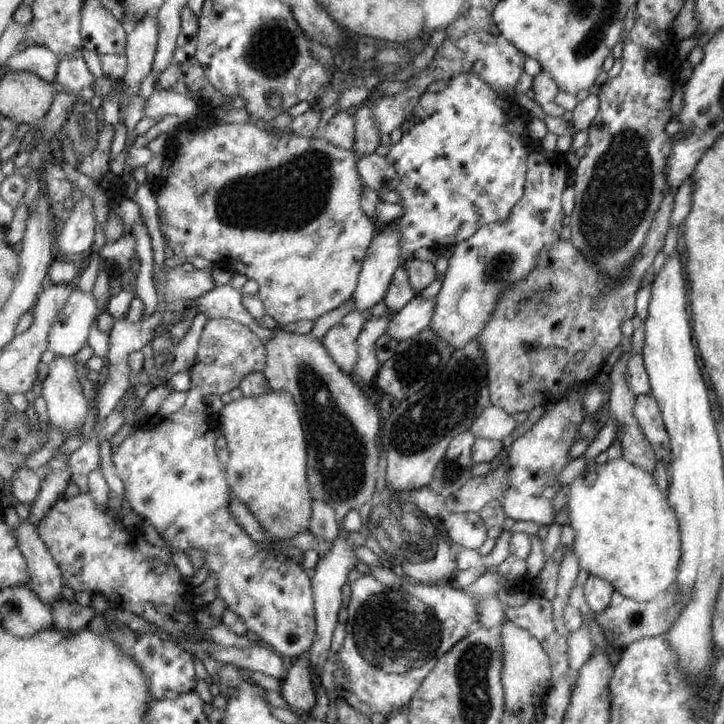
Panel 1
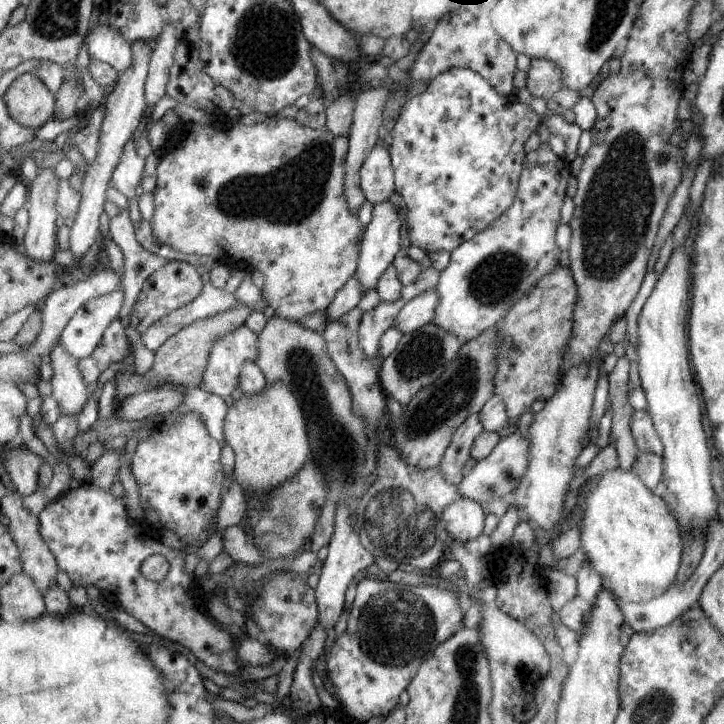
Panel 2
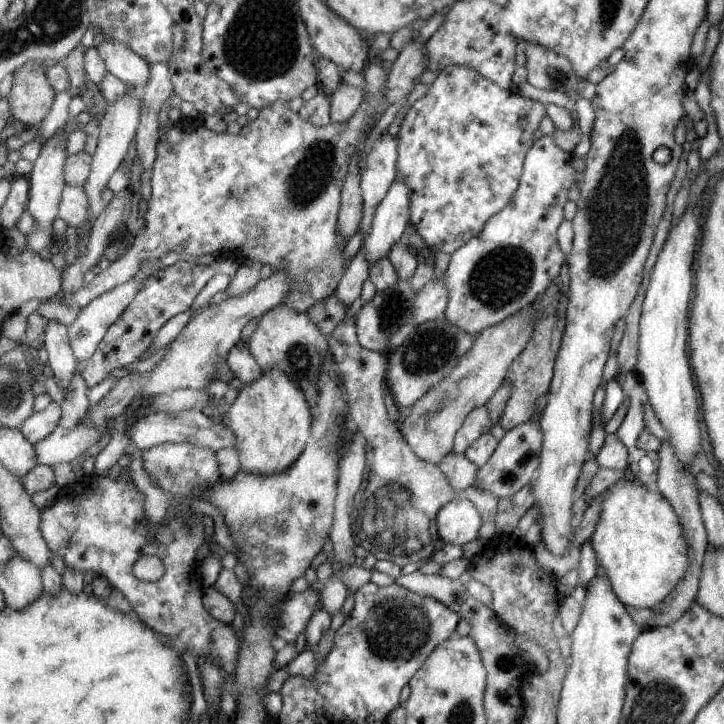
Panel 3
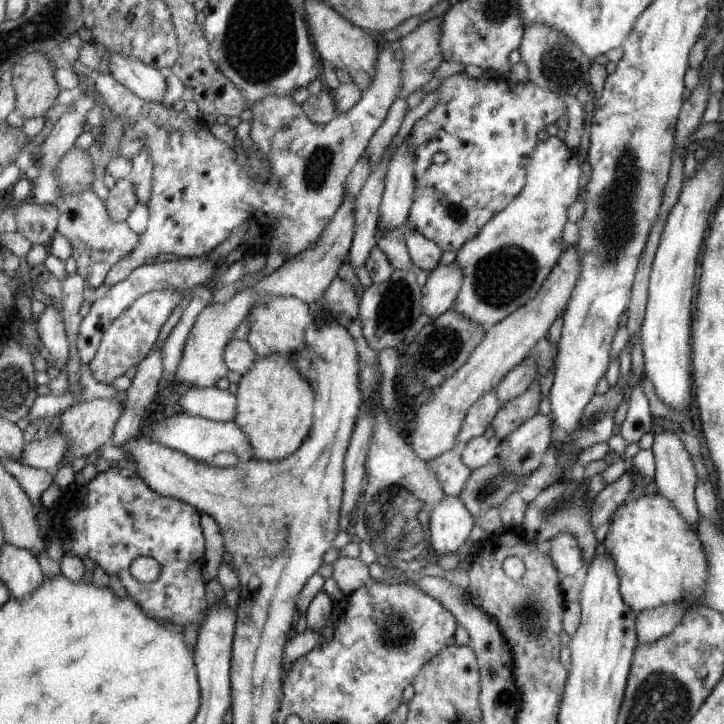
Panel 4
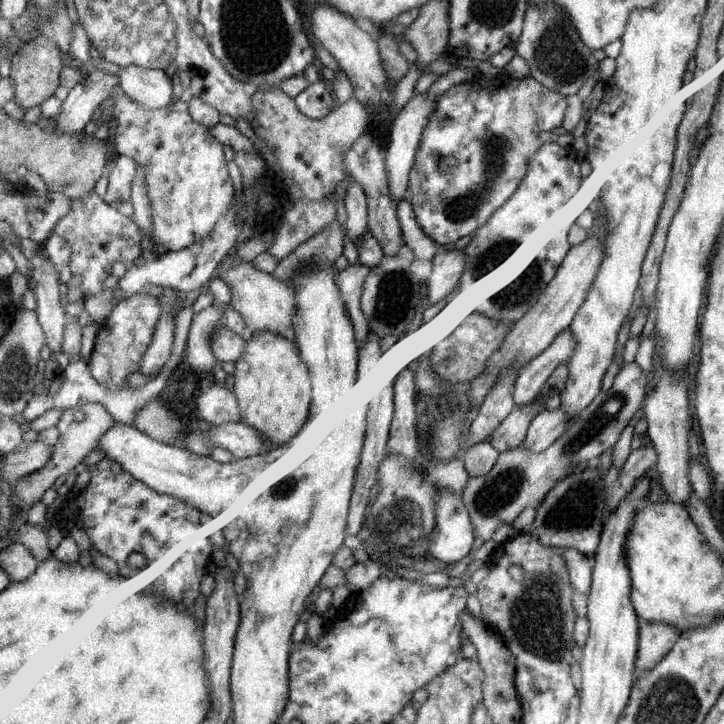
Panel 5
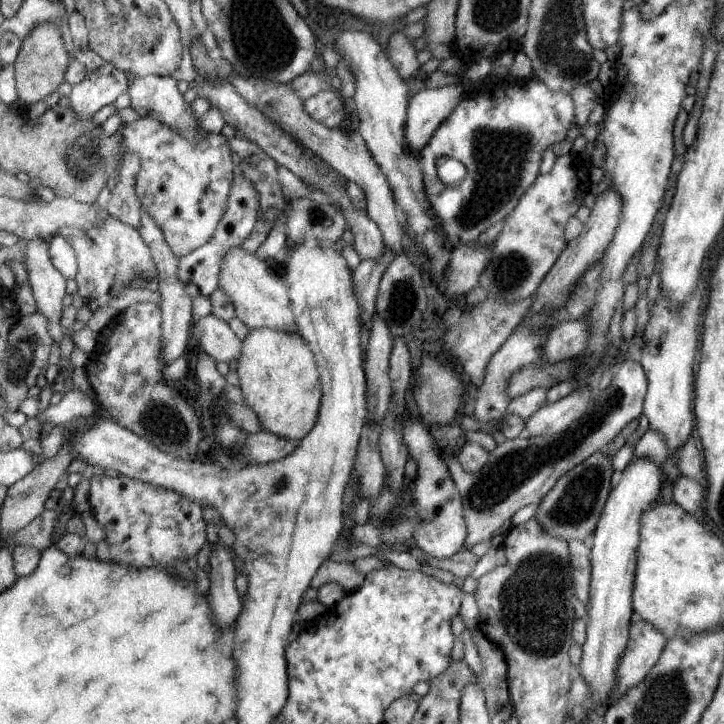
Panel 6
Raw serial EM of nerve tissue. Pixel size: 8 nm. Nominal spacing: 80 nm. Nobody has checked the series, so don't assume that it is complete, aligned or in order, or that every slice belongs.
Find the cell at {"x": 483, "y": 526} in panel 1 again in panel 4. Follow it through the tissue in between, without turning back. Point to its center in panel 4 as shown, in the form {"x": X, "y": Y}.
{"x": 452, "y": 522}

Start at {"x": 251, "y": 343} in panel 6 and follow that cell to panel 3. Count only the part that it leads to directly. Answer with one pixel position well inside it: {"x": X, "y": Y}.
{"x": 272, "y": 420}

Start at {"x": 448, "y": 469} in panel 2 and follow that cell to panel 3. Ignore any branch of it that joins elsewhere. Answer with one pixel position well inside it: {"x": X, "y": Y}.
{"x": 479, "y": 422}

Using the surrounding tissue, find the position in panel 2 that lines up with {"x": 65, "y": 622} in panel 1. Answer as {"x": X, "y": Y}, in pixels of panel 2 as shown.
{"x": 62, "y": 625}

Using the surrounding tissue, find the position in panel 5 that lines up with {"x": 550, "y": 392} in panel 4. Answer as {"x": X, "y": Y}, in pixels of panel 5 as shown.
{"x": 554, "y": 397}

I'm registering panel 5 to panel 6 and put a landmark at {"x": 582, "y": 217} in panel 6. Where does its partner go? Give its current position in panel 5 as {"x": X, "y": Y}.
{"x": 587, "y": 223}

